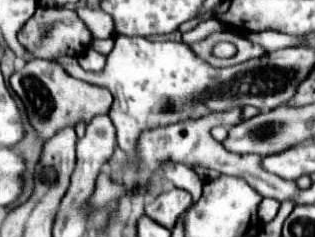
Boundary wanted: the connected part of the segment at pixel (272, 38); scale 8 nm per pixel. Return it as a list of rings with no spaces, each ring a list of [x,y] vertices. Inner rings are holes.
[[[263,31],[263,33],[247,33],[245,39],[249,39],[255,45],[261,45],[265,51],[275,51],[275,49],[297,45],[299,37],[291,37],[291,35],[283,35],[275,31]]]

